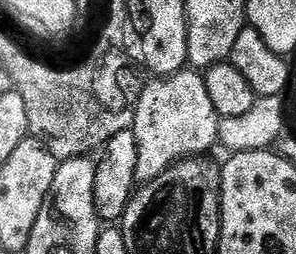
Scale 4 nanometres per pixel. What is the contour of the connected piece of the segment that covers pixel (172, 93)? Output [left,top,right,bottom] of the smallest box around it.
[131,67,221,182]

